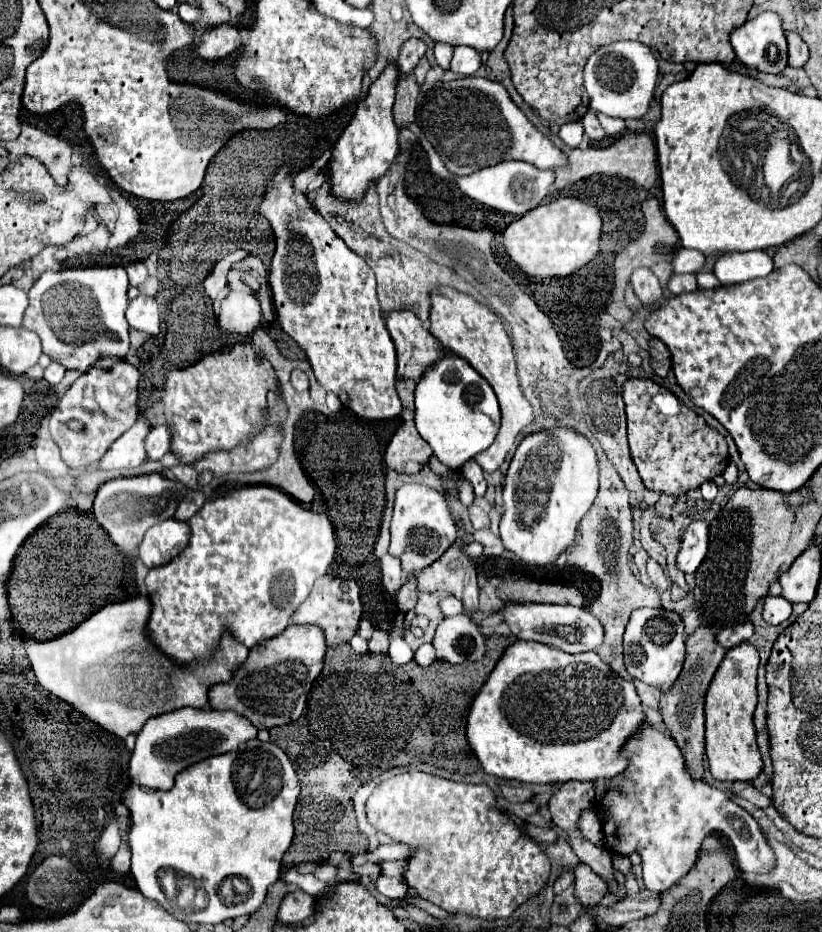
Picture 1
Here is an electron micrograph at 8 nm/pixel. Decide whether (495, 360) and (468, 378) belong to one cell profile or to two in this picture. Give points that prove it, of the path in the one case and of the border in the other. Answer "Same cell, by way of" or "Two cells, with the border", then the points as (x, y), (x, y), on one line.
Two cells, with the border (449, 354), (457, 355), (459, 358), (466, 360), (489, 382), (497, 395), (500, 406), (501, 421), (497, 437), (487, 450), (483, 450), (474, 458)

